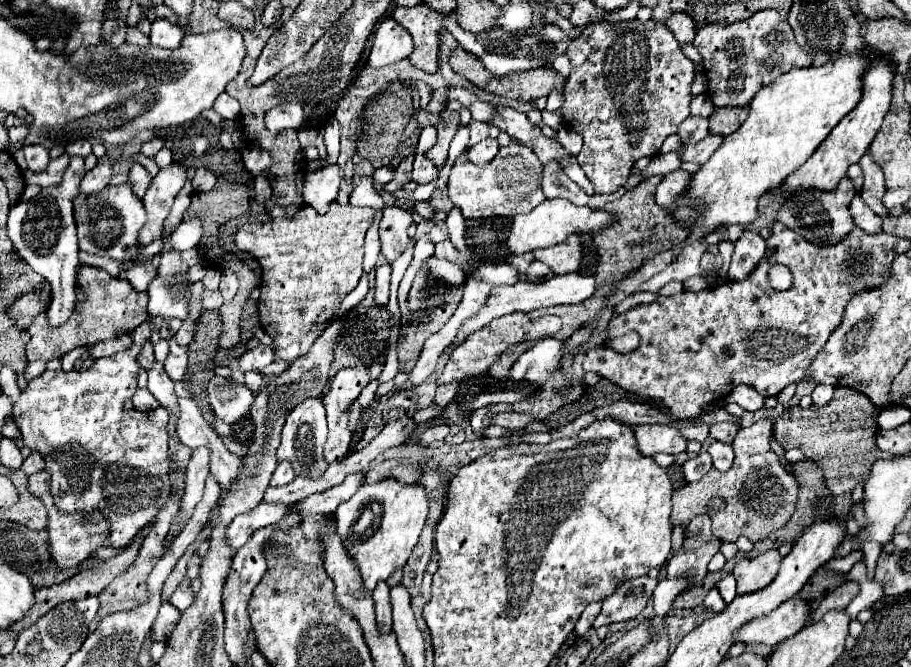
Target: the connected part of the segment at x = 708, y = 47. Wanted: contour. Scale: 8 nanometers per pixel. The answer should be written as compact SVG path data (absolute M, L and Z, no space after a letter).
M777 10L755 12L743 22L731 26L709 24L697 28L693 46L703 56L703 74L707 78L707 96L715 106L749 106L751 98L777 76L791 68L811 66L809 54L797 46L793 30Z

